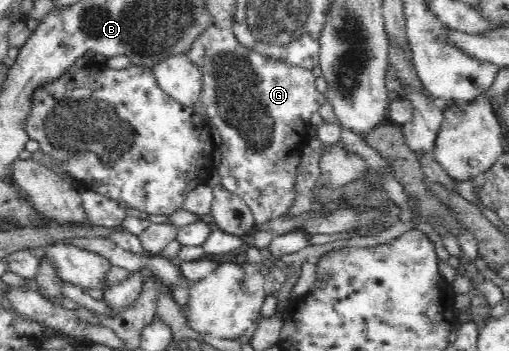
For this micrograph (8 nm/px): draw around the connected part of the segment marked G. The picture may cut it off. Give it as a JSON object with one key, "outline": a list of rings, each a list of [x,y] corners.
{"outline":[[[231,25],[209,26],[195,38],[186,54],[203,71],[200,101],[223,139],[216,164],[222,186],[243,198],[257,223],[263,224],[285,215],[297,198],[295,179],[301,166],[302,150],[311,136],[311,117],[327,102],[326,96],[315,87],[316,77],[312,70],[273,57],[267,58],[243,46],[234,35]]]}

